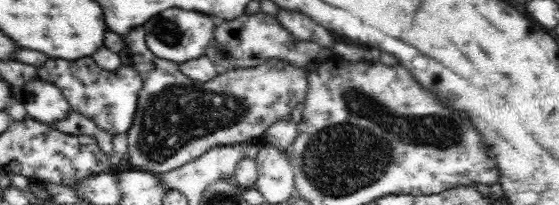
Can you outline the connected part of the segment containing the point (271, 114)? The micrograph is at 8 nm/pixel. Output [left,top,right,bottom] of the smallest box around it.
[125,26,307,176]

